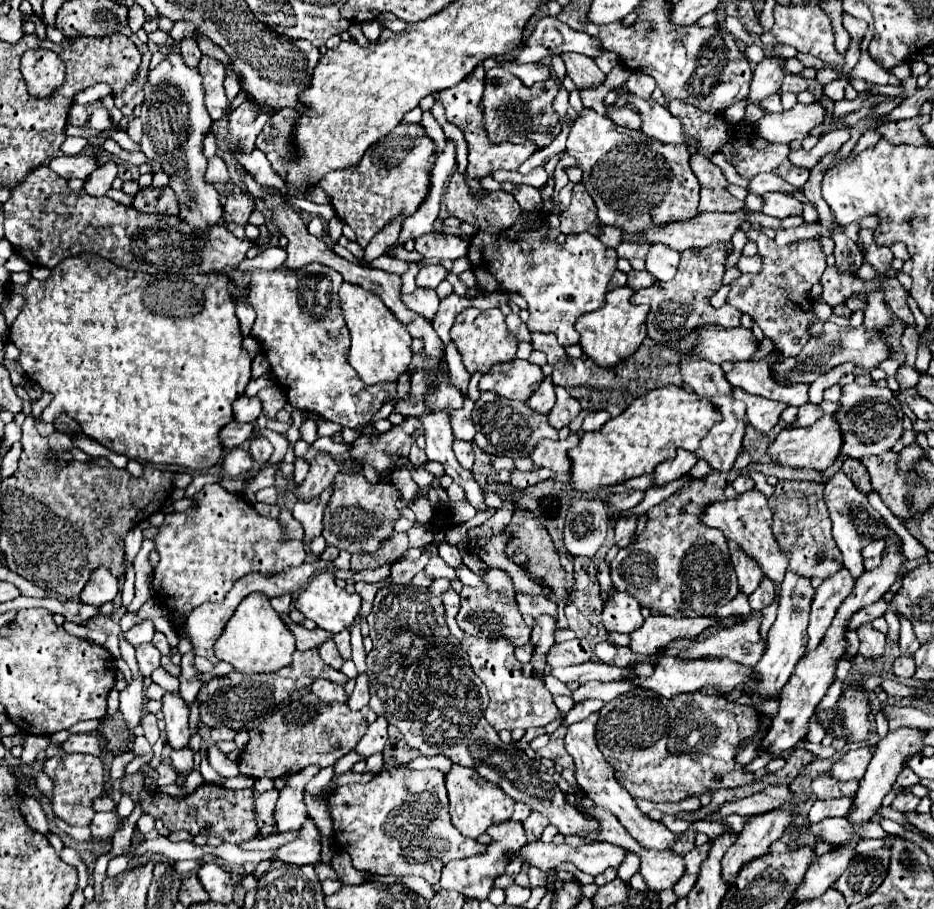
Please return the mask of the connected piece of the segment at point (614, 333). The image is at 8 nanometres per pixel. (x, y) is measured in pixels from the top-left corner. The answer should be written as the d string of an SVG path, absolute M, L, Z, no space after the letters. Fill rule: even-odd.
M618 287L606 293L606 305L598 311L586 313L576 321L576 331L580 333L582 351L600 367L614 367L622 359L634 355L634 351L642 345L646 337L646 315L648 305L634 305L630 297L634 291L630 287Z

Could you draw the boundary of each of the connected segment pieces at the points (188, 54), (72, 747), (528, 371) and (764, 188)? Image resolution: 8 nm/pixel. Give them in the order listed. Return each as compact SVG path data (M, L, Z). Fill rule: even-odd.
M184 37L182 41L180 41L180 51L182 51L182 55L184 55L184 61L190 65L190 67L196 67L196 63L200 61L200 49L198 49L198 45L196 45L196 41L192 39L192 37Z
M82 733L82 735L70 735L62 745L60 749L64 753L88 753L88 755L100 755L102 753L102 745L100 745L100 739L96 735L88 735L88 733Z
M514 359L492 367L492 371L488 371L488 375L480 379L478 389L482 393L492 391L506 399L528 401L542 383L542 379L544 375L538 365L532 365L522 359Z
M764 173L764 175L756 175L756 179L750 181L750 193L754 195L764 195L770 191L778 191L778 193L798 193L800 189L792 187L790 183L786 183L784 179L772 175L772 173Z

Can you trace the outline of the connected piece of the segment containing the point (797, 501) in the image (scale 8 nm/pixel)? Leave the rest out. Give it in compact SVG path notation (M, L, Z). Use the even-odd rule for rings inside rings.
M778 481L772 497L768 499L770 509L774 511L772 531L780 547L790 559L790 571L808 577L830 577L842 567L840 549L830 533L830 515L824 503L822 483L816 481Z

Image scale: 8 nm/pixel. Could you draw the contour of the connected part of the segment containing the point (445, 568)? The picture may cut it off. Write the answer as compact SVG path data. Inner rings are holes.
M432 555L430 557L430 561L428 561L428 565L426 565L426 569L424 569L428 575L432 575L432 577L446 577L446 579L456 579L456 573L454 573L454 569L450 567L450 565L446 565L440 557L436 557L436 555Z

